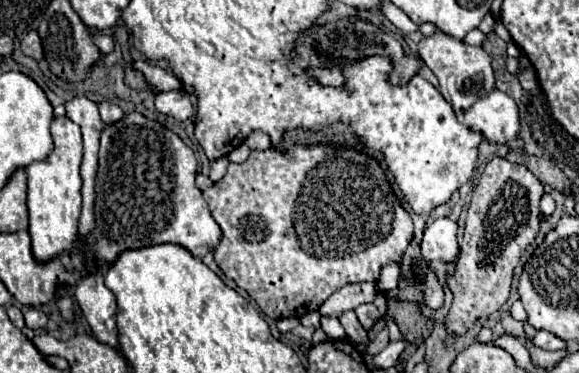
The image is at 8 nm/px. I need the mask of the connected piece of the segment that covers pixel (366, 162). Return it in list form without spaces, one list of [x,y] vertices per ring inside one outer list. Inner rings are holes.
[[[295,143],[293,151],[275,151],[275,149],[267,149],[267,151],[251,151],[249,159],[245,163],[229,163],[229,169],[225,173],[223,179],[219,179],[217,183],[213,183],[213,187],[209,187],[207,191],[203,191],[203,197],[209,205],[209,211],[213,215],[213,219],[219,223],[221,231],[223,231],[223,239],[219,243],[219,247],[215,249],[215,261],[217,265],[223,269],[223,273],[227,277],[231,277],[241,289],[245,289],[261,307],[261,311],[271,317],[271,319],[281,319],[281,317],[303,317],[311,311],[317,311],[319,305],[337,289],[341,289],[347,283],[363,283],[363,281],[379,281],[379,273],[385,265],[389,263],[399,263],[405,249],[409,247],[411,239],[413,239],[413,223],[409,213],[401,207],[399,199],[393,195],[393,189],[381,169],[381,165],[367,157],[365,153],[359,153],[357,149],[351,147],[331,147],[331,145],[303,145],[303,143]],[[301,191],[301,213],[299,213],[299,237],[295,233],[295,199],[299,197]]]

